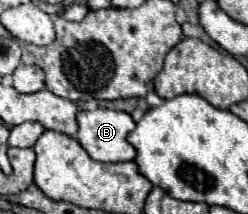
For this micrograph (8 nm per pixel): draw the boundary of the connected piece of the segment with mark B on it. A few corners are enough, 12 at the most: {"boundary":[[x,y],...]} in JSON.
{"boundary":[[124,111],[78,113],[78,141],[96,161],[134,161]]}

